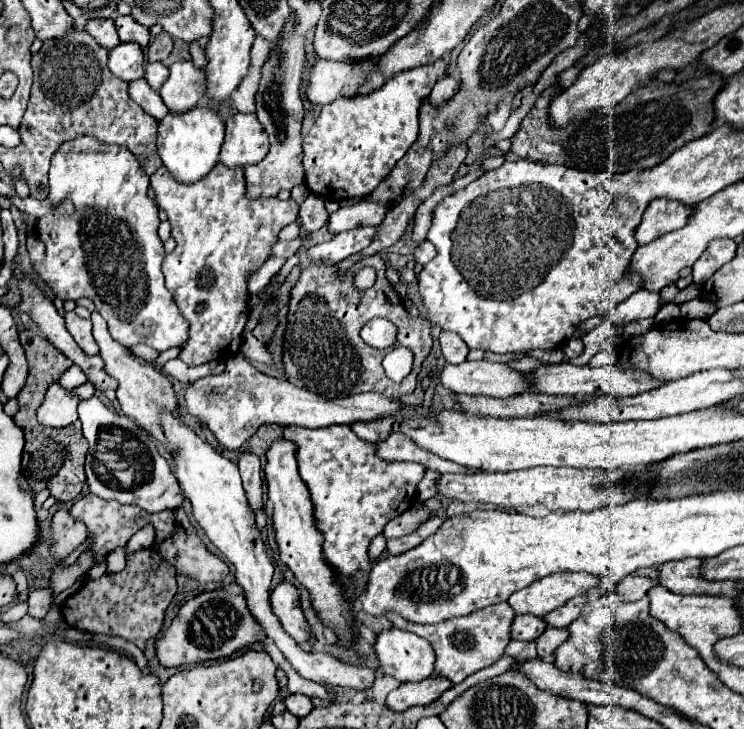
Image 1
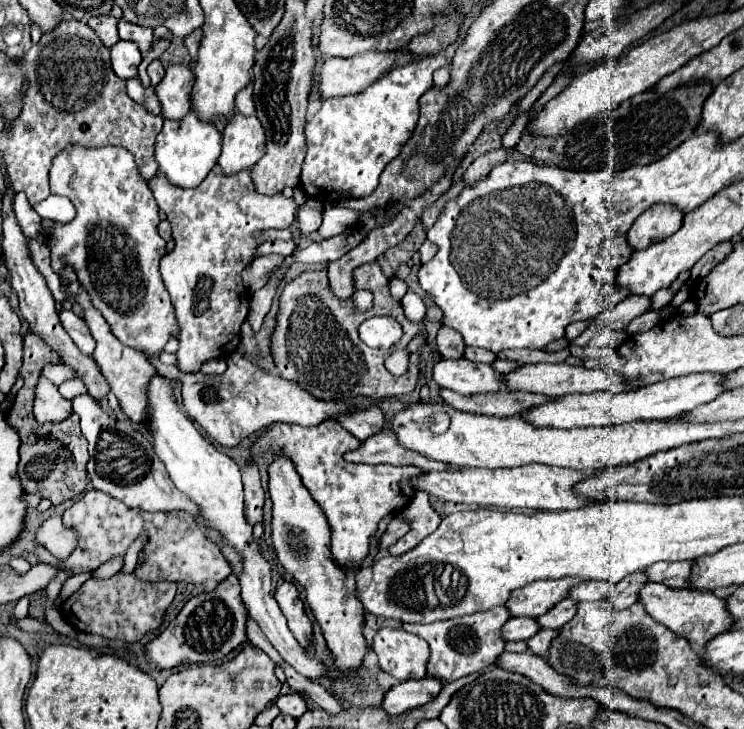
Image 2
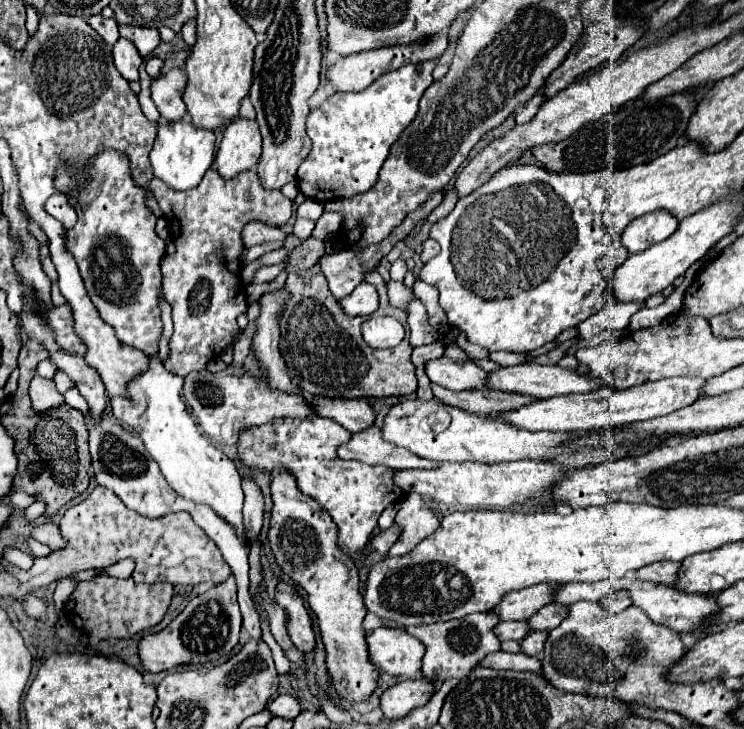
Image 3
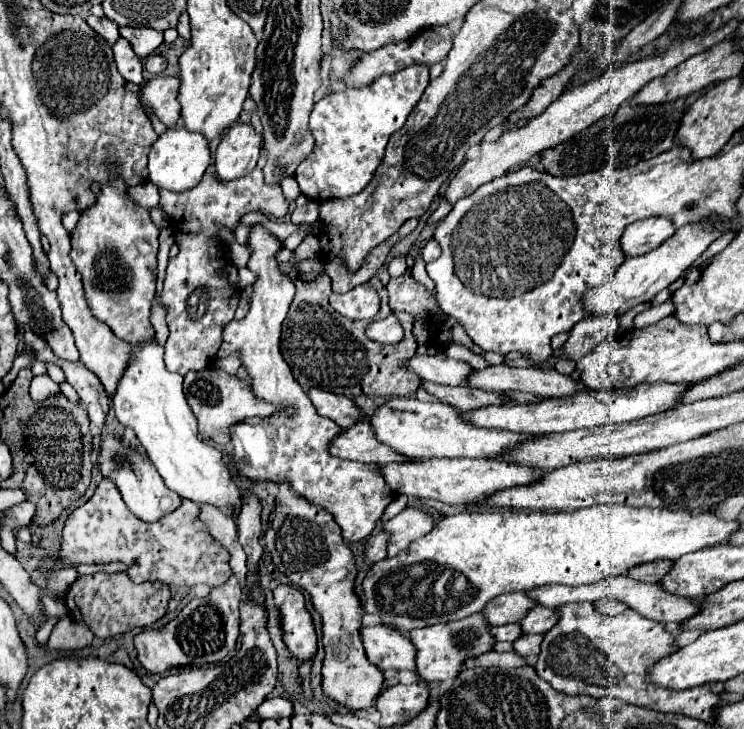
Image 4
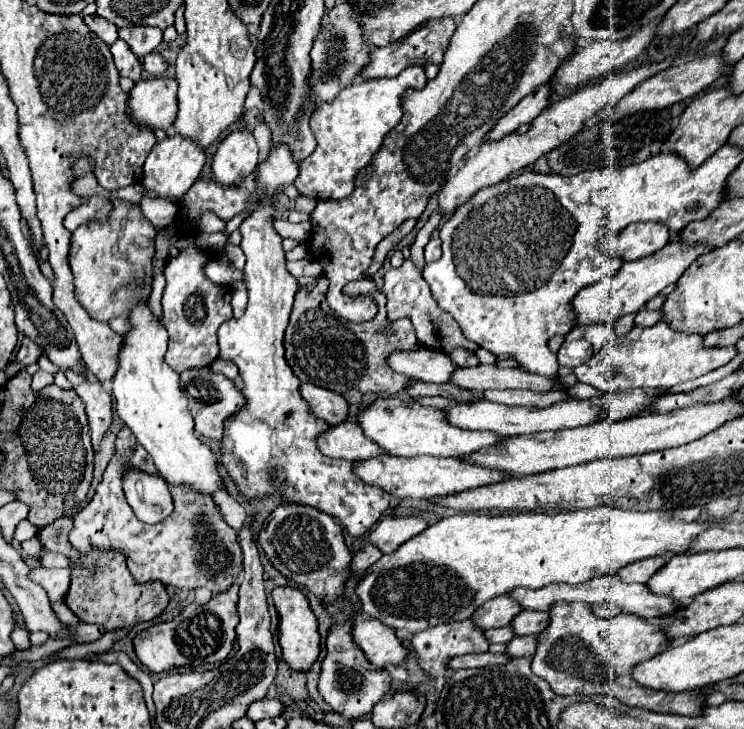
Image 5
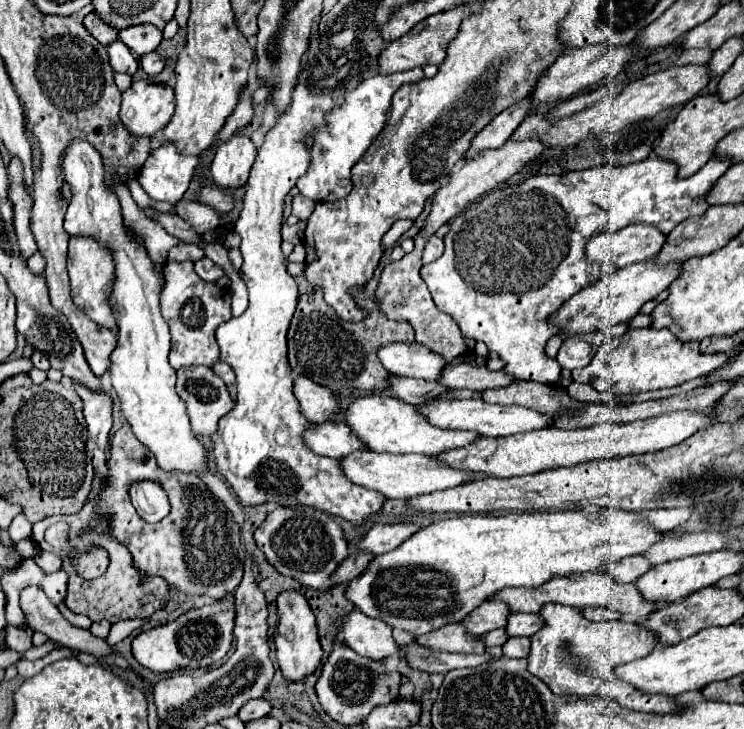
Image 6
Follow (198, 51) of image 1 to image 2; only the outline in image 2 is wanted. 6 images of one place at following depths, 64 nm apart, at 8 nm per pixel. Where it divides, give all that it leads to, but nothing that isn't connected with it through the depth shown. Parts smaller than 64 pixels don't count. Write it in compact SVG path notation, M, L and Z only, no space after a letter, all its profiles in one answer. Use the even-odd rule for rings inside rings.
M194 30L192 34L188 34L188 36L184 38L184 44L186 44L186 48L188 48L192 60L196 60L196 52L198 52L200 40L202 40L202 30Z

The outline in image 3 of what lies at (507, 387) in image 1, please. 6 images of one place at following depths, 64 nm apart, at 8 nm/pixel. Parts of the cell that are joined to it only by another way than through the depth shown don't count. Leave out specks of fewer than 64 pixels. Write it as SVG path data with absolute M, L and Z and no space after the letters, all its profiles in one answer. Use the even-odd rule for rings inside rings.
M438 358L424 364L424 372L430 382L440 384L448 390L472 390L484 386L486 372L468 360Z

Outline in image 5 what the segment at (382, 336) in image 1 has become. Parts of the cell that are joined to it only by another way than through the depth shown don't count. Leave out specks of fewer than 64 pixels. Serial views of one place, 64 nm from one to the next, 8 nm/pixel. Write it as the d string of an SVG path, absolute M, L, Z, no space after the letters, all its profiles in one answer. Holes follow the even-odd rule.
M406 258L402 266L398 268L390 268L384 276L384 286L382 292L386 294L386 308L388 308L388 320L396 320L396 318L410 318L418 336L418 342L426 348L432 348L436 352L444 352L446 356L450 356L456 348L466 348L470 352L474 352L478 346L472 344L472 340L464 338L460 332L460 326L456 324L456 320L452 316L448 316L446 312L442 312L438 308L438 304L432 300L430 288L426 284L426 280L422 278L418 266L414 264L412 258Z

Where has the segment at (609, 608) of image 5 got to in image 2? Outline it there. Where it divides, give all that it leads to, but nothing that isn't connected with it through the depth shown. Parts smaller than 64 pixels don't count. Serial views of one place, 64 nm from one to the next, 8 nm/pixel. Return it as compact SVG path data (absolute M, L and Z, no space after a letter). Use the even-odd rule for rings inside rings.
M636 572L634 576L626 576L622 582L618 582L612 592L608 594L608 600L612 604L614 610L624 610L630 604L636 602L638 590L642 588L642 584L646 582L646 576L642 572Z

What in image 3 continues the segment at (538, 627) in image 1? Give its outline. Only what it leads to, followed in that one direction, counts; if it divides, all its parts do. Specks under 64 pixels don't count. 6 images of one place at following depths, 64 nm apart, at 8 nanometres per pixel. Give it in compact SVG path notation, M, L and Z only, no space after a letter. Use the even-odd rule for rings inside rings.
M516 620L516 622L500 622L494 628L494 634L498 636L498 640L518 640L520 642L528 632L530 632L528 624L520 622L520 620Z

